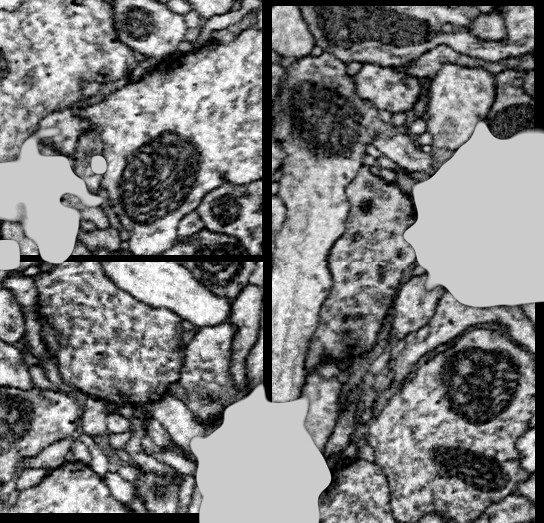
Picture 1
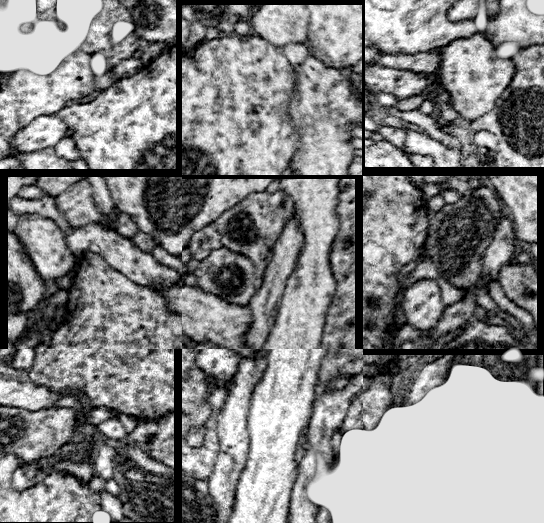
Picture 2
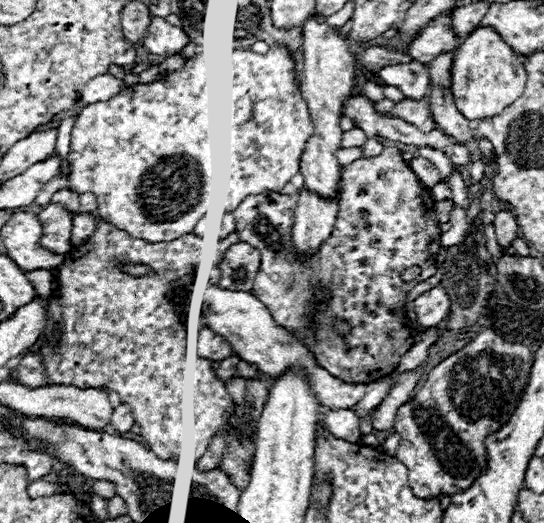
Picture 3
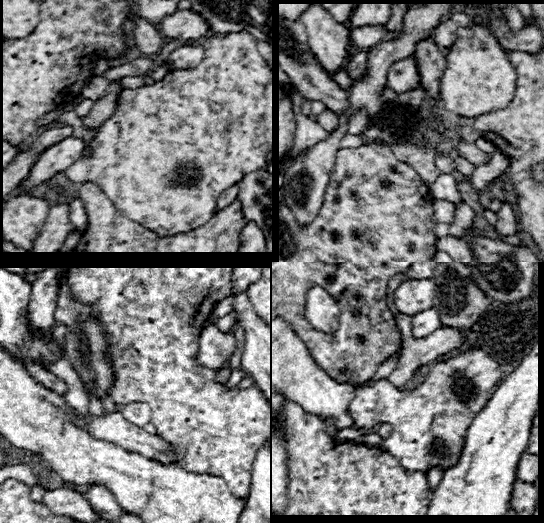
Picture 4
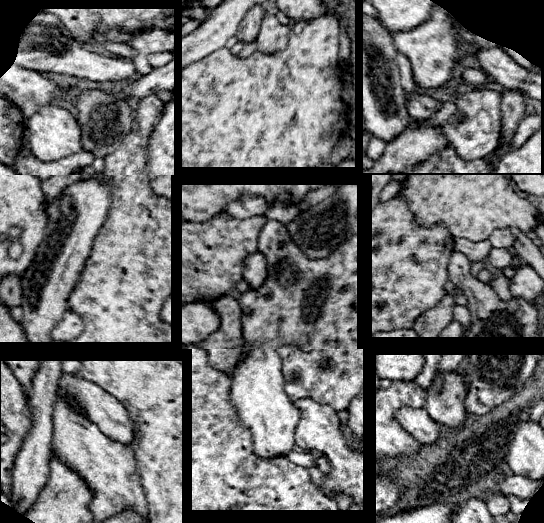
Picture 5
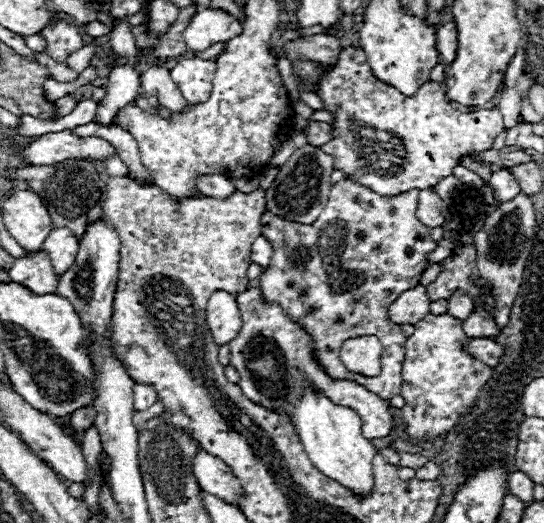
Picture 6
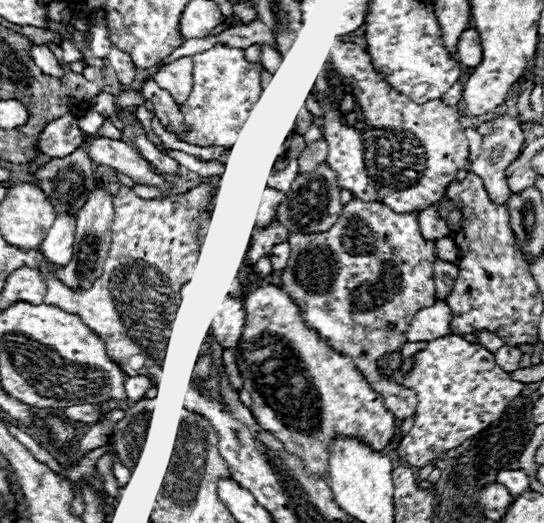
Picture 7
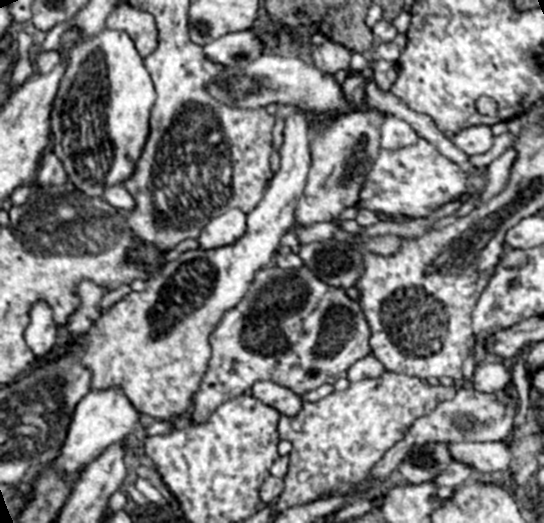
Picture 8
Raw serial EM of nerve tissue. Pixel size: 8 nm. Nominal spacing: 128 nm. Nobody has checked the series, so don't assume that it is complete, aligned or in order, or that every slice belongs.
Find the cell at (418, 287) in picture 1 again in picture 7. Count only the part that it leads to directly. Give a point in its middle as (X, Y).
(429, 325)

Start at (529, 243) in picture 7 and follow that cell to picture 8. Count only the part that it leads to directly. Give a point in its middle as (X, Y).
(428, 460)

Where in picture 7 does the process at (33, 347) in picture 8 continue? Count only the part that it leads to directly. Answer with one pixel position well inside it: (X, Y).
(252, 517)

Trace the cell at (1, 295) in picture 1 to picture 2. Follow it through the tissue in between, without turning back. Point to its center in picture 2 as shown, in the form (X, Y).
(25, 360)

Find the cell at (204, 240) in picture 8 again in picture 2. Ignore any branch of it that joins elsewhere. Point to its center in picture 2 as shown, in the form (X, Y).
(216, 358)

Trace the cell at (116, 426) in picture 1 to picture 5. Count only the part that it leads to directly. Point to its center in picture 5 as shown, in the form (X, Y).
(67, 331)

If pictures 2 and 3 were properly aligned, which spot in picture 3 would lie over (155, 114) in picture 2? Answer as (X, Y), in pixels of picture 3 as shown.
(152, 128)

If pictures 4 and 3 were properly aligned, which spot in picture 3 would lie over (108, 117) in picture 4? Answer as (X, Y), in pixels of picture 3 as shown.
(100, 122)

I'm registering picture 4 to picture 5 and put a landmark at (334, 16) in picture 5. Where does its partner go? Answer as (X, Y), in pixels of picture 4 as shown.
(242, 21)

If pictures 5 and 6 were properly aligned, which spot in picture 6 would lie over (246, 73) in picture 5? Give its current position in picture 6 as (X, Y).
(174, 113)

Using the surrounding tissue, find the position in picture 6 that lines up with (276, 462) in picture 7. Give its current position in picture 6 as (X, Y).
(264, 445)

